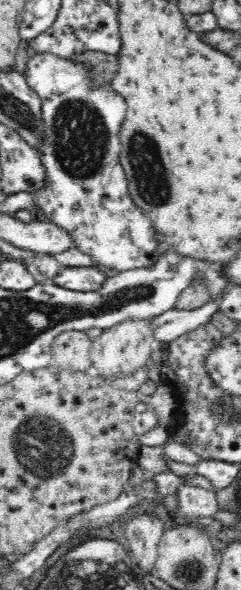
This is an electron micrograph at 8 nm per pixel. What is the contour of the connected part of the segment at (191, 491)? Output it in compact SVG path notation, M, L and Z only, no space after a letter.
M183 485L179 487L177 494L177 502L181 516L190 520L204 519L205 522L209 521L219 510L218 500L216 494L212 489L205 489L201 487Z

